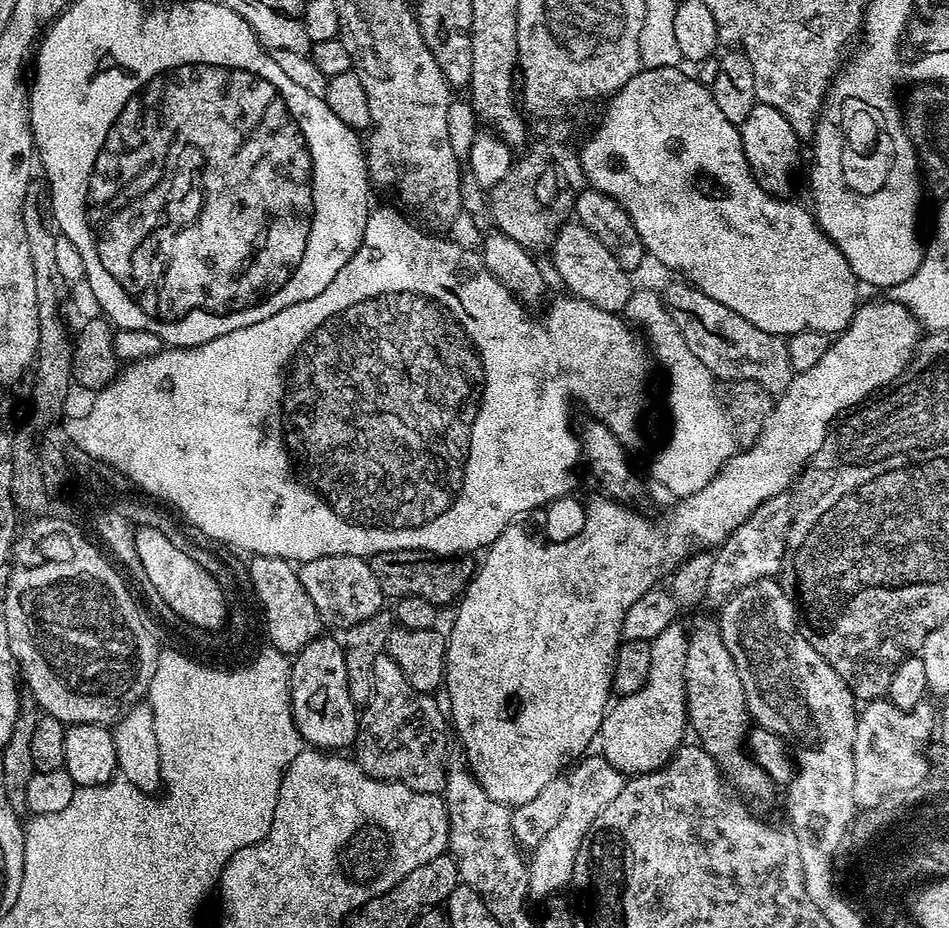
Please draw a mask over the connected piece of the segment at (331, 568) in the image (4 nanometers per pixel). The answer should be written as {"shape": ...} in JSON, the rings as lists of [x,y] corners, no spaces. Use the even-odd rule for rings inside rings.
{"shape":[[[323,556],[306,560],[299,565],[298,575],[302,590],[310,594],[310,602],[314,602],[314,610],[318,610],[321,621],[325,625],[333,624],[337,630],[364,622],[385,607],[384,591],[378,586],[378,578],[374,578],[374,570],[370,570],[365,557]]]}

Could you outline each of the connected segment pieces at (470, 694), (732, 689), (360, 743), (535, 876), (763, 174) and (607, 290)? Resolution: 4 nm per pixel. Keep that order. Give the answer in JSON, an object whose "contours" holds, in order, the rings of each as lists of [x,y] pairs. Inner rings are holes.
{"contours":[[[[888,298],[883,300],[881,304],[861,303],[857,307],[848,327],[831,341],[826,354],[822,355],[822,358],[810,370],[795,373],[788,389],[779,393],[778,399],[772,405],[770,418],[755,443],[750,448],[737,451],[731,456],[723,470],[709,484],[702,486],[702,490],[677,499],[668,520],[647,520],[646,517],[639,516],[636,513],[639,511],[633,510],[629,505],[621,504],[620,501],[611,498],[603,498],[604,500],[587,501],[584,525],[574,538],[554,540],[545,538],[543,535],[540,537],[538,533],[523,528],[520,522],[513,522],[507,528],[502,529],[495,542],[488,545],[483,553],[483,556],[485,555],[484,564],[482,560],[476,569],[476,575],[464,589],[464,595],[455,605],[456,617],[452,620],[452,629],[447,629],[446,632],[448,649],[444,655],[443,687],[448,688],[449,705],[447,704],[447,707],[450,709],[451,727],[454,732],[454,727],[456,727],[455,735],[464,748],[465,754],[468,755],[468,765],[472,768],[472,773],[475,774],[482,790],[486,790],[486,794],[490,794],[490,798],[509,806],[530,802],[530,798],[536,797],[542,791],[542,786],[546,786],[546,782],[557,779],[569,765],[579,761],[591,749],[588,748],[591,744],[593,747],[594,741],[600,734],[600,723],[604,720],[610,707],[608,696],[613,695],[612,675],[614,674],[616,651],[619,650],[622,643],[626,610],[630,610],[630,606],[634,606],[634,602],[638,602],[638,598],[642,598],[642,594],[657,587],[663,581],[660,580],[663,576],[670,575],[679,564],[681,567],[697,549],[712,550],[723,544],[728,539],[728,535],[734,530],[738,530],[738,526],[742,526],[742,522],[746,522],[746,518],[750,518],[750,514],[754,514],[754,510],[758,506],[762,506],[762,502],[783,495],[788,487],[791,489],[794,481],[803,473],[804,465],[812,459],[814,454],[818,454],[822,442],[828,436],[828,429],[832,427],[837,417],[863,404],[873,394],[879,393],[885,386],[895,383],[905,373],[919,345],[920,325],[904,305]]],[[[696,616],[692,628],[690,624],[684,685],[691,731],[696,731],[695,739],[700,747],[714,758],[721,776],[733,789],[736,787],[741,792],[739,795],[745,801],[770,799],[774,791],[773,782],[746,751],[746,741],[750,736],[748,699],[738,678],[734,658],[730,658],[730,650],[726,650],[726,642],[722,642],[720,637],[720,625],[713,617],[711,620],[708,616]]],[[[388,655],[374,658],[374,690],[359,713],[354,745],[354,759],[362,771],[376,780],[390,780],[394,784],[405,784],[410,790],[422,794],[443,793],[444,763],[450,732],[446,727],[445,709],[443,707],[440,709],[436,705],[436,698],[435,695],[414,690],[414,686],[406,682],[406,674],[402,674],[398,662],[391,660]]],[[[585,755],[567,773],[570,795],[566,801],[566,814],[562,814],[562,819],[552,827],[550,834],[546,834],[546,838],[542,838],[542,842],[531,849],[528,860],[528,894],[533,901],[547,901],[560,894],[567,884],[569,887],[573,883],[576,852],[582,846],[594,818],[598,818],[598,814],[602,814],[602,810],[606,810],[606,806],[610,806],[618,794],[622,794],[626,783],[625,773],[610,766],[604,755],[592,755]]],[[[759,102],[746,114],[746,122],[739,126],[742,138],[742,150],[746,154],[746,162],[762,190],[772,196],[788,198],[793,195],[792,183],[796,180],[796,171],[800,168],[800,148],[802,141],[794,134],[794,126],[774,110],[774,106],[766,106]]],[[[579,222],[563,224],[556,234],[556,239],[550,245],[551,252],[552,264],[556,267],[561,282],[568,287],[565,289],[576,299],[590,302],[590,306],[598,306],[598,310],[606,310],[617,314],[623,313],[631,305],[634,291],[633,277],[626,270],[622,270],[622,266],[618,266],[614,254],[610,254],[610,250],[606,250],[606,246],[602,246],[602,242],[598,242],[598,238],[594,238],[594,234],[590,234],[590,230],[586,230],[584,224]]]]}

